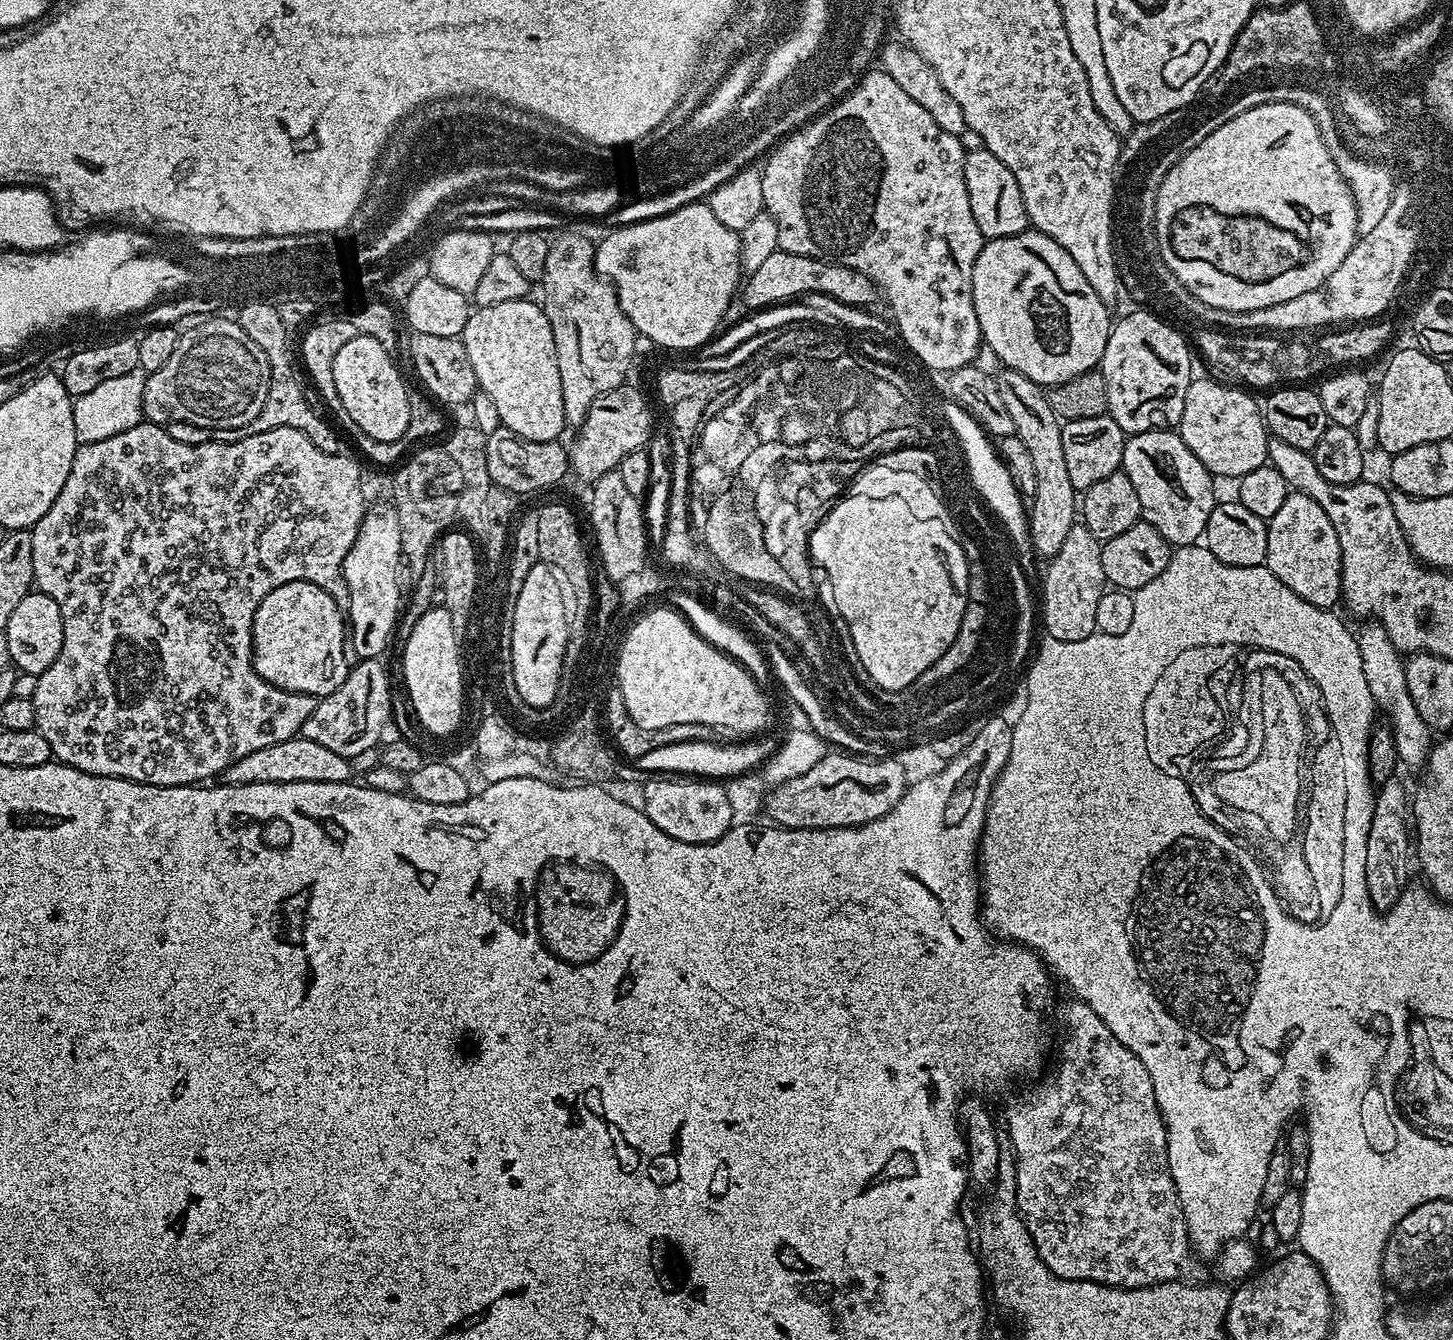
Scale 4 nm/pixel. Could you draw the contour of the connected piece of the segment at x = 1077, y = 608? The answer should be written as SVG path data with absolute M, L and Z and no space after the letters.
M1077 522L1063 539L1058 554L1054 554L1047 561L1042 627L1051 639L1078 642L1096 631L1094 613L1098 610L1098 598L1102 598L1106 590L1101 547L1101 541L1096 540L1090 530L1086 530L1084 523Z

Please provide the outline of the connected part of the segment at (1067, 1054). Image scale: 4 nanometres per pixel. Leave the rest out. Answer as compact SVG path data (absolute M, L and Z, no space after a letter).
M1075 998L1069 1001L1060 1016L1064 1041L1060 1044L1056 1069L1037 1088L1028 1088L1021 1096L1014 1097L1004 1112L1004 1120L1008 1123L1008 1140L1012 1143L1010 1148L1016 1165L1016 1211L1024 1221L1042 1262L1046 1262L1046 1266L1050 1266L1050 1270L1054 1270L1054 1274L1063 1280L1089 1280L1108 1284L1111 1288L1145 1288L1151 1284L1165 1284L1168 1280L1191 1277L1188 1275L1195 1270L1197 1257L1194 1255L1194 1245L1188 1239L1184 1208L1180 1205L1176 1183L1170 1174L1168 1131L1154 1098L1154 1082L1150 1082L1146 1066L1142 1066L1140 1059L1126 1046L1122 1046L1118 1038L1114 1038L1110 1026L1106 1026L1106 1022L1098 1018L1098 1014L1094 1014L1088 1004Z

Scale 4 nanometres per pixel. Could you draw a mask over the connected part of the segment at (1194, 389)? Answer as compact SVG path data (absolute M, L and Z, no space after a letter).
M1211 378L1203 379L1193 379L1190 390L1186 390L1186 406L1182 406L1178 425L1182 442L1194 450L1194 458L1198 458L1198 462L1202 462L1202 466L1206 466L1206 470L1216 478L1239 478L1267 464L1270 433L1258 400L1243 392L1248 391L1243 387L1229 386Z

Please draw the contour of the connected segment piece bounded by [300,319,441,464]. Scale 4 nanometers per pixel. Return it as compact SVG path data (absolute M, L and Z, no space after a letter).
M321 319L315 321L308 329L310 329L302 340L302 358L301 363L305 364L309 376L312 378L317 390L324 398L325 404L334 414L335 418L342 424L343 428L352 435L357 446L374 462L378 464L390 464L396 461L406 450L410 444L422 440L428 436L439 437L440 432L440 414L432 406L433 401L421 390L411 389L408 393L408 401L412 404L412 414L410 422L406 428L406 433L401 440L395 440L394 443L378 442L371 436L366 434L357 423L350 418L350 414L346 411L346 406L342 405L342 398L338 396L338 390L334 383L333 362L338 351L351 338L359 335L358 331L351 323L344 322L340 319Z

